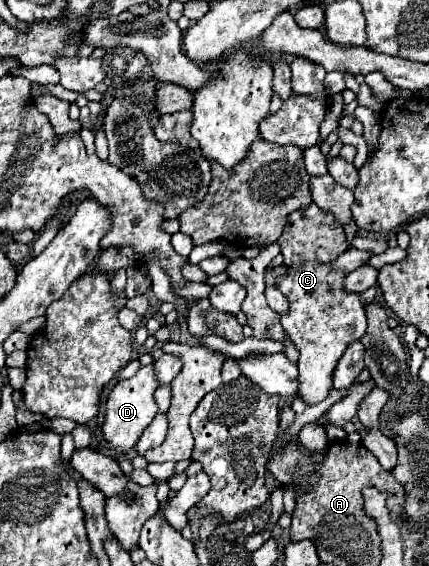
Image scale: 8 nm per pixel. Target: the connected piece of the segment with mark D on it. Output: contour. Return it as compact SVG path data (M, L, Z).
M153 364L141 366L133 378L119 380L115 384L115 388L111 390L111 394L107 398L107 414L105 414L105 424L103 424L105 440L111 444L113 450L125 452L131 446L135 446L137 440L141 438L143 430L151 424L151 420L159 412L159 406L153 398L153 392L157 390L157 386L159 386L159 380L155 376Z

